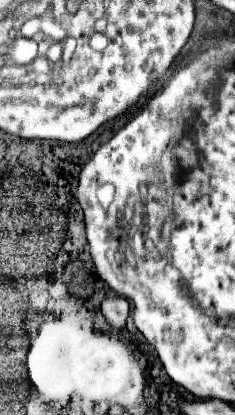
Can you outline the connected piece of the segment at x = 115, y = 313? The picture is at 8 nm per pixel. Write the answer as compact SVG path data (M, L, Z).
M110 296L102 302L102 314L104 314L106 322L116 330L122 330L126 326L128 310L130 310L128 300L120 298L120 296Z

